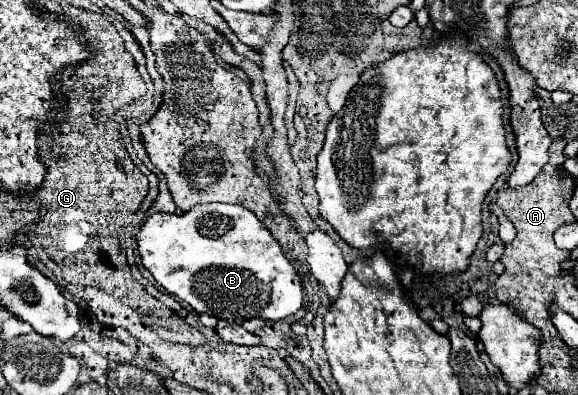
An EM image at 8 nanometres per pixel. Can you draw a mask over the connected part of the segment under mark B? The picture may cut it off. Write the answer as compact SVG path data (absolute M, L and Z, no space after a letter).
M209 203L195 205L187 213L153 213L137 233L137 249L143 267L153 279L171 295L183 299L195 313L207 313L217 319L243 323L257 317L279 321L301 309L303 289L301 279L289 259L283 255L279 243L263 227L263 223L241 205Z

